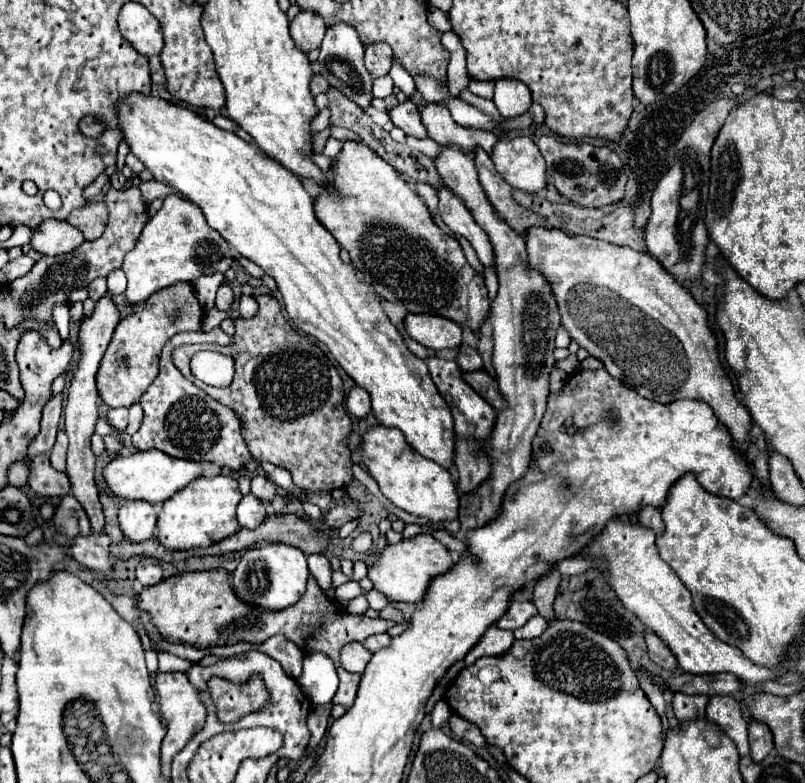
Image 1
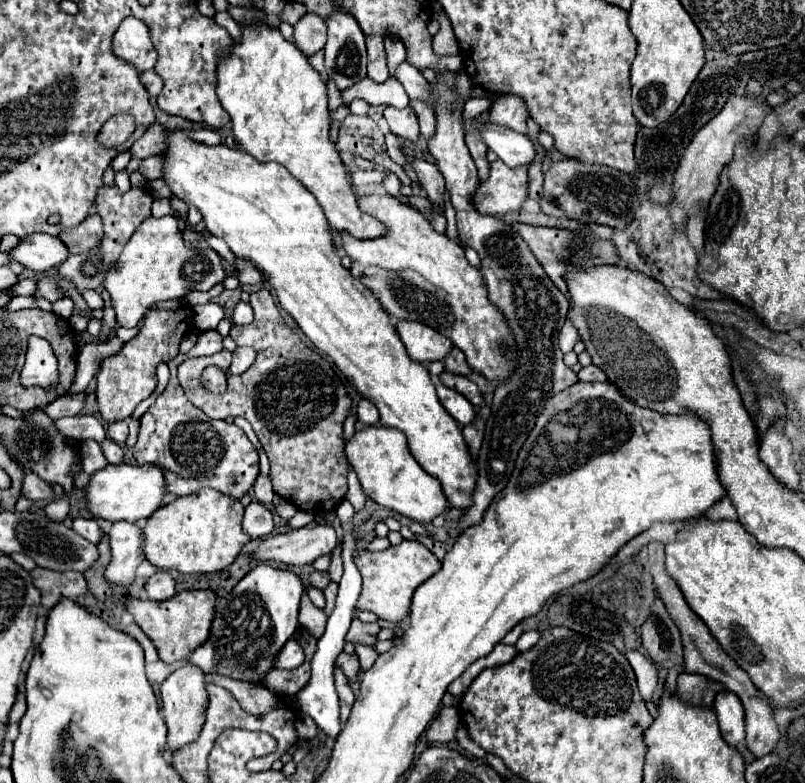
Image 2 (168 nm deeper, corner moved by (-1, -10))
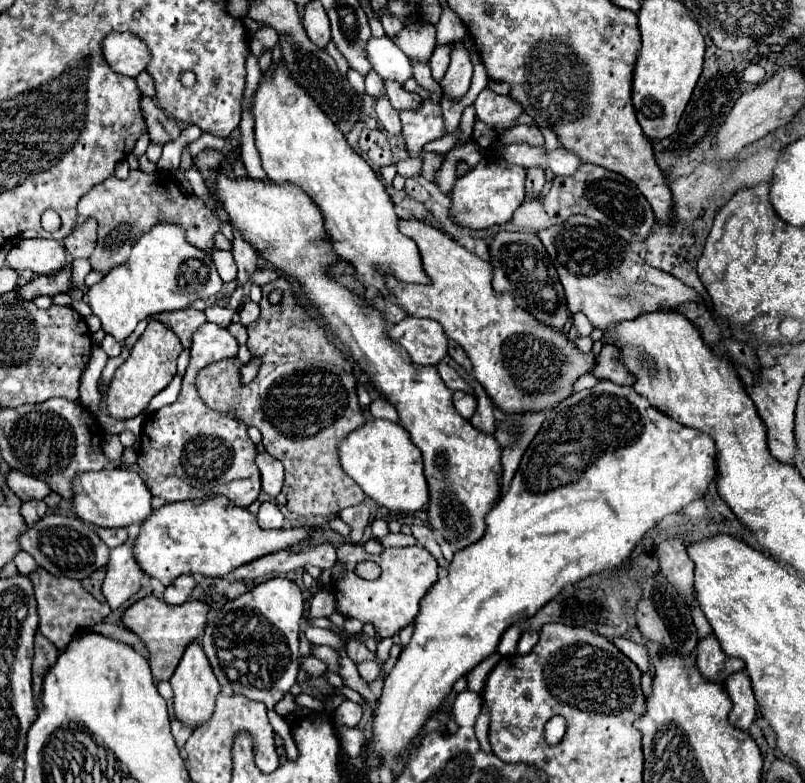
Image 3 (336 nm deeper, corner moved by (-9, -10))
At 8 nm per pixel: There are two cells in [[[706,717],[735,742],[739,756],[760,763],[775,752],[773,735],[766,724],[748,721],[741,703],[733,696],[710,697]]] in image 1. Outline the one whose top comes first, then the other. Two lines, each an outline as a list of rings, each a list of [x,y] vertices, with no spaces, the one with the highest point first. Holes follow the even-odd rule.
[[[733,696],[710,697],[706,717],[722,729],[726,736],[735,742],[739,756],[749,757],[749,721],[746,719],[741,703]]]
[[[749,721],[748,736],[750,747],[749,758],[754,763],[762,762],[769,754],[775,752],[773,735],[766,724]]]

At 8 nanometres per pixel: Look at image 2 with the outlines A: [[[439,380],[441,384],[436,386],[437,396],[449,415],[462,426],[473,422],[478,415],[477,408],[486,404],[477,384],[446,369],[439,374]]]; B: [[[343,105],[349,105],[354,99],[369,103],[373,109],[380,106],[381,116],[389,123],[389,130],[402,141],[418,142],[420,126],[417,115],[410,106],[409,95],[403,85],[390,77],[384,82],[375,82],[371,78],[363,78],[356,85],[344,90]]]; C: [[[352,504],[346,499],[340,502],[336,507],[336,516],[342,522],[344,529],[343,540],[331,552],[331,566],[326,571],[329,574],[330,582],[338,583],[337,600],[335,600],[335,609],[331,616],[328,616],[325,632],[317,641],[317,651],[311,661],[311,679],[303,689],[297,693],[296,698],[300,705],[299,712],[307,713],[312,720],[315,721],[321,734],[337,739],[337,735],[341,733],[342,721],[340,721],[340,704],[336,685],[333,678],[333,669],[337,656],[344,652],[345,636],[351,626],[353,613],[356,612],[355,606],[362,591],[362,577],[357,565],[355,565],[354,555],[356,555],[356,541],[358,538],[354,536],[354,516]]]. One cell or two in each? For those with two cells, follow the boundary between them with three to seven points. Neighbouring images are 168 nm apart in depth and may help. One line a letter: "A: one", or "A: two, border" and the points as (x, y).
A: two, border (441, 384), (443, 383), (456, 390), (477, 407)
B: two, border (409, 105), (403, 108), (389, 105), (382, 109)
C: two, border (340, 542), (343, 570), (338, 583)

